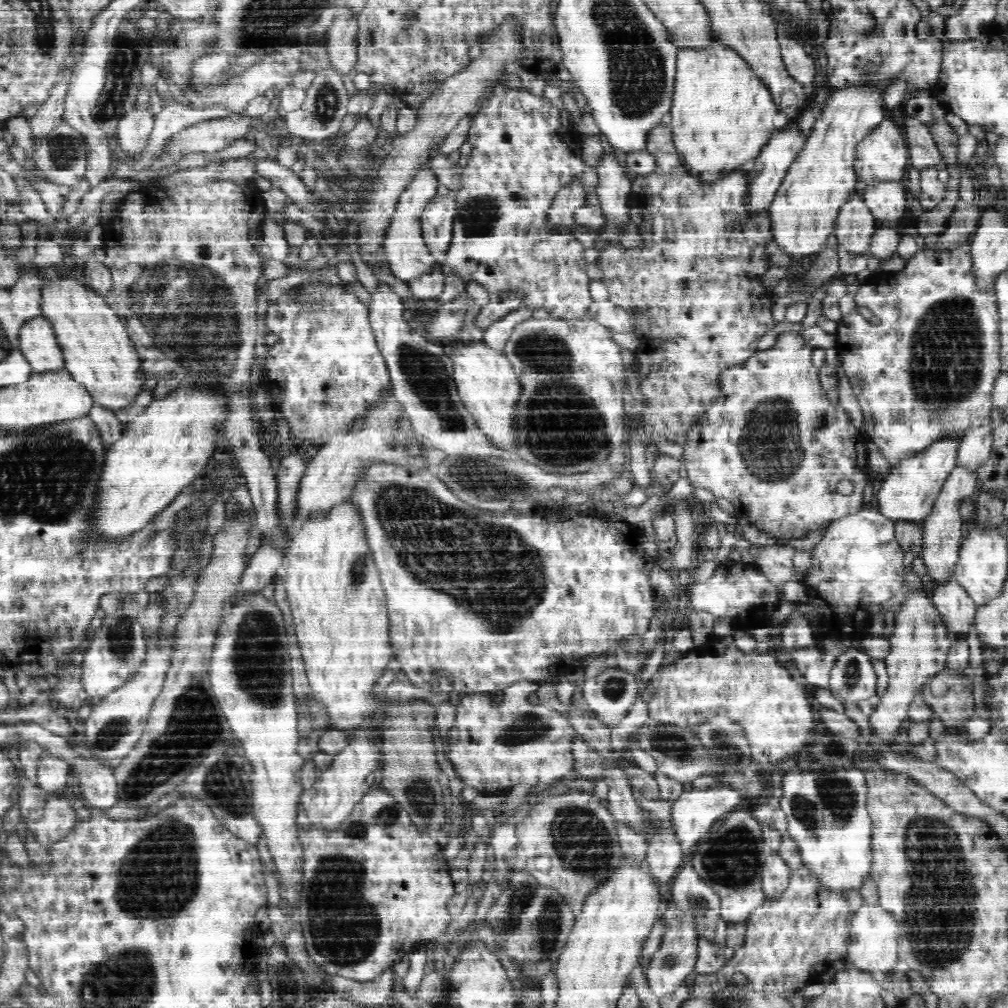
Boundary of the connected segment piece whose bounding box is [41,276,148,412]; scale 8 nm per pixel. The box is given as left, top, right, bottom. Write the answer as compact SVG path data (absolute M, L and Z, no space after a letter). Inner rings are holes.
M69 276L60 277L57 281L45 280L44 285L42 295L44 308L41 314L49 316L49 319L53 321L57 340L65 349L65 369L87 388L94 404L114 412L130 410L136 404L136 398L140 396L140 392L144 390L148 376L142 368L141 356L138 354L135 342L131 340L122 319L113 308L110 308L105 297L96 294L88 286L81 285L79 281Z

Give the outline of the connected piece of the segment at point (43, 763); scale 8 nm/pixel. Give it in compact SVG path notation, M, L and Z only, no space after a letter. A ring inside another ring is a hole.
M44 756L38 764L38 780L35 784L42 790L59 795L68 784L70 778L70 766L54 756Z

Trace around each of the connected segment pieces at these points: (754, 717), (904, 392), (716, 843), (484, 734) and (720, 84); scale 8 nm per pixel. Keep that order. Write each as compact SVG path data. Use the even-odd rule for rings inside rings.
M700 646L692 648L676 660L670 666L664 666L656 684L656 692L652 694L650 702L650 716L666 722L666 724L678 724L678 726L694 726L700 728L702 724L707 724L710 719L717 716L730 719L742 735L746 736L750 744L751 757L760 762L764 768L772 762L778 762L786 758L788 754L794 756L800 748L804 748L808 742L808 730L812 726L812 712L808 706L808 700L804 696L804 688L792 680L792 676L770 656L770 654L758 654L758 652L742 652L734 646L726 648L720 654L710 654L704 652Z
M969 246L958 248L952 252L944 251L937 247L927 247L907 260L902 271L885 273L871 277L868 282L860 284L860 289L855 295L857 308L851 313L841 317L837 322L836 344L839 360L845 374L854 388L854 394L862 406L864 414L864 430L866 437L878 445L885 460L891 467L899 466L904 460L924 454L935 444L945 443L945 440L958 441L963 438L970 428L984 427L990 424L992 414L991 394L996 379L1000 376L999 342L998 342L998 309L995 306L994 294L978 291L974 287L974 275L970 274Z
M732 812L720 821L718 830L710 830L704 840L697 844L689 858L698 874L720 895L720 916L727 925L745 923L765 902L761 887L761 874L767 856L762 846L760 824L744 812Z
M522 682L512 684L504 690L504 696L498 704L486 694L466 694L460 698L458 712L454 726L446 732L446 744L448 744L448 758L460 776L465 788L474 788L480 794L494 794L504 788L512 788L516 784L541 784L545 787L560 781L574 770L574 756L572 756L572 736L574 728L570 726L568 718L556 712L554 708L546 708L542 704L532 704L528 700L530 692L534 692L538 686L534 682Z
M714 43L712 48L704 51L679 49L677 54L677 73L671 114L668 120L676 153L686 173L702 183L716 183L738 170L744 162L756 158L762 148L773 139L776 129L772 119L779 110L771 100L770 91L766 90L762 81L746 66L744 59L734 50Z

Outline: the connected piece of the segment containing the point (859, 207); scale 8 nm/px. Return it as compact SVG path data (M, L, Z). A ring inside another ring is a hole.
M860 193L854 195L841 208L837 218L835 236L839 245L847 252L869 258L877 230L876 219L870 214Z

